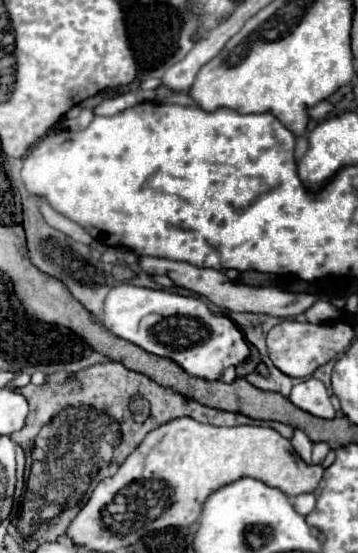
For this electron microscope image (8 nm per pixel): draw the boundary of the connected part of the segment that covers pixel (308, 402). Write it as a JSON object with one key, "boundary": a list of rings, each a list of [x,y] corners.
{"boundary":[[[315,378],[301,380],[297,386],[293,386],[289,400],[313,416],[319,416],[319,418],[333,418],[335,416],[335,410],[331,406],[329,392],[327,392],[325,384]]]}

